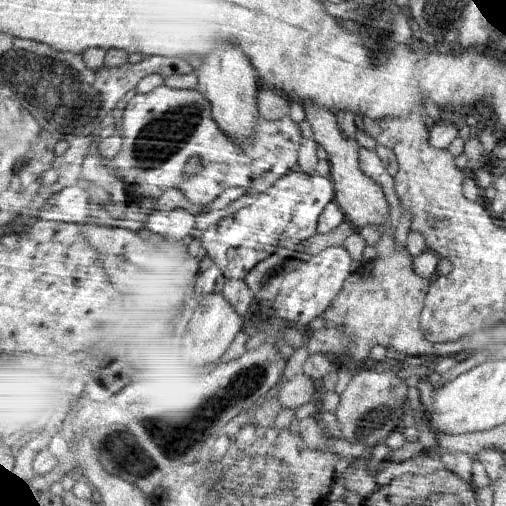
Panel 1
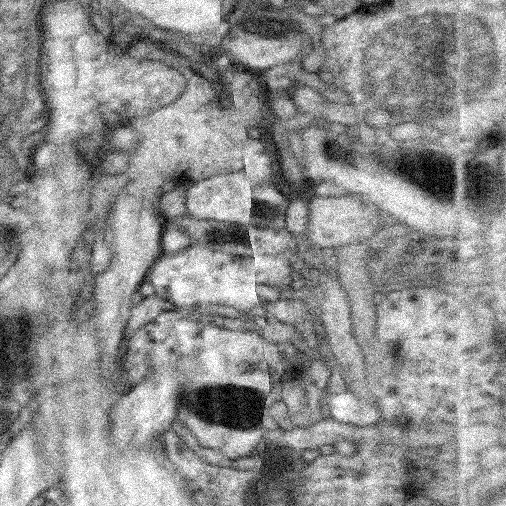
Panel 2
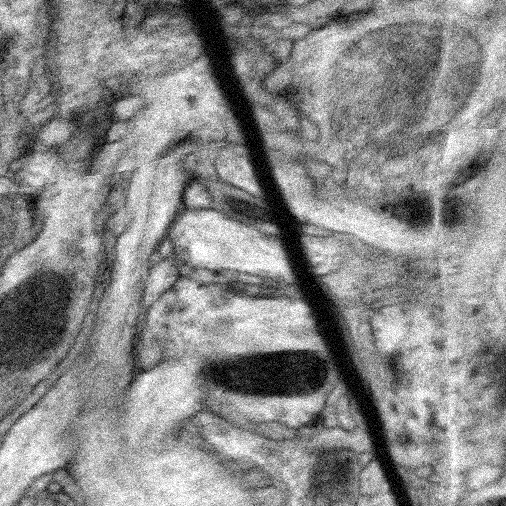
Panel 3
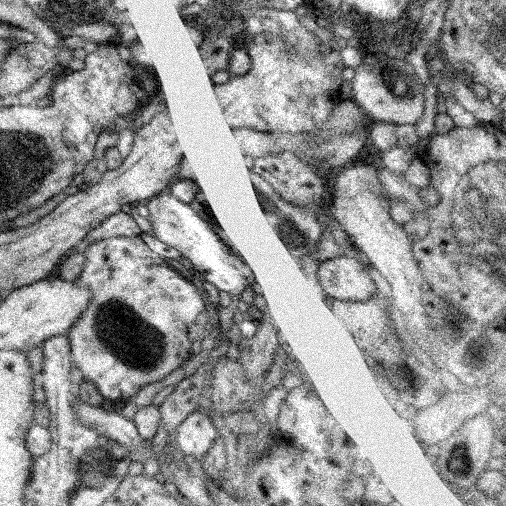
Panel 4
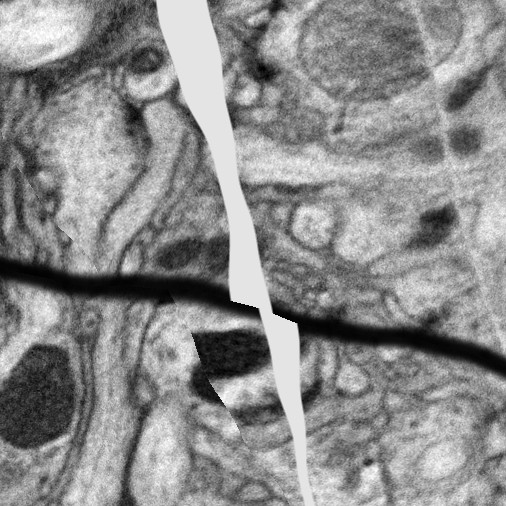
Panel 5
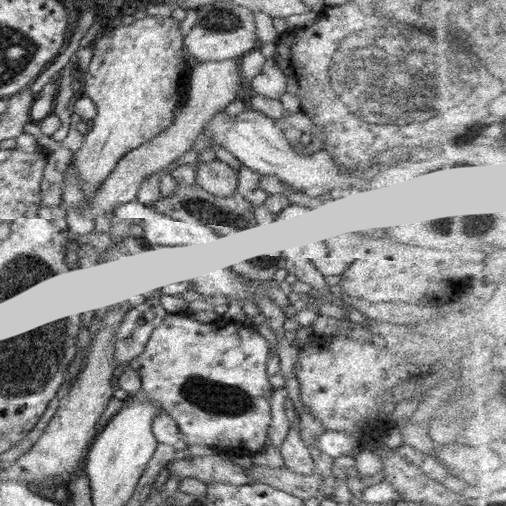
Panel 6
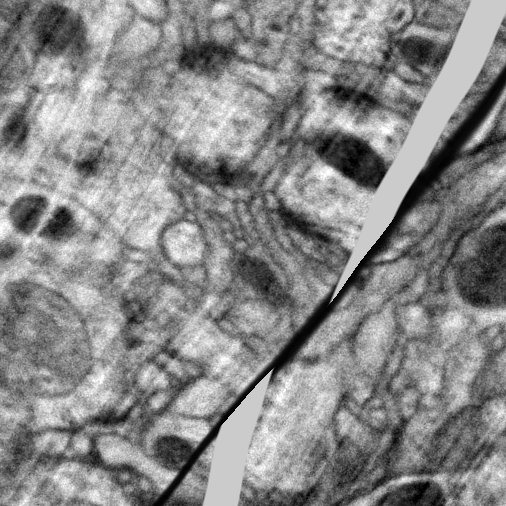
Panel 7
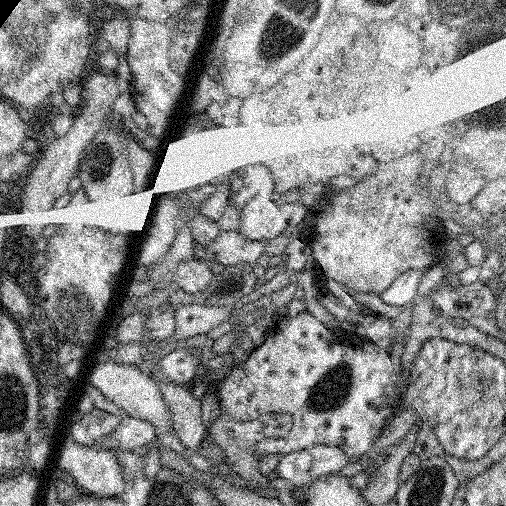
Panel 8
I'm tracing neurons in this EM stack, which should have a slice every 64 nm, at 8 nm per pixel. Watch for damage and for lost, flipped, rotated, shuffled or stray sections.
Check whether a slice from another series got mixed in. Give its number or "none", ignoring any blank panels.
none

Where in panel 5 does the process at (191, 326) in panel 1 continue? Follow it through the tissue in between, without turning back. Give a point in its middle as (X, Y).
(314, 221)

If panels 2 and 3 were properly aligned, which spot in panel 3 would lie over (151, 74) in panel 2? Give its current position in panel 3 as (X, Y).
(168, 41)

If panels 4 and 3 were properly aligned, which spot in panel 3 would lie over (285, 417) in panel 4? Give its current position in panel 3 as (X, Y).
(382, 341)

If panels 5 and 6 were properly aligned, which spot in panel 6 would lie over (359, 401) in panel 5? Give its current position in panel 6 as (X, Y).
(299, 478)

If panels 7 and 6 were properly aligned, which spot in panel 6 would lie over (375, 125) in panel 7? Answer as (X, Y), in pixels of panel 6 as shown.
(204, 430)

